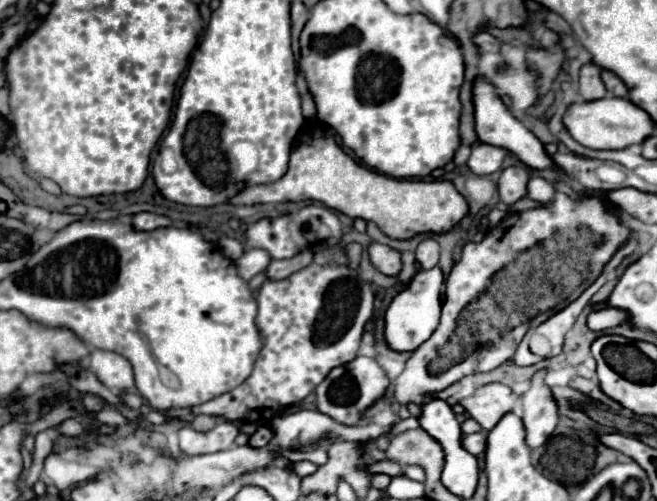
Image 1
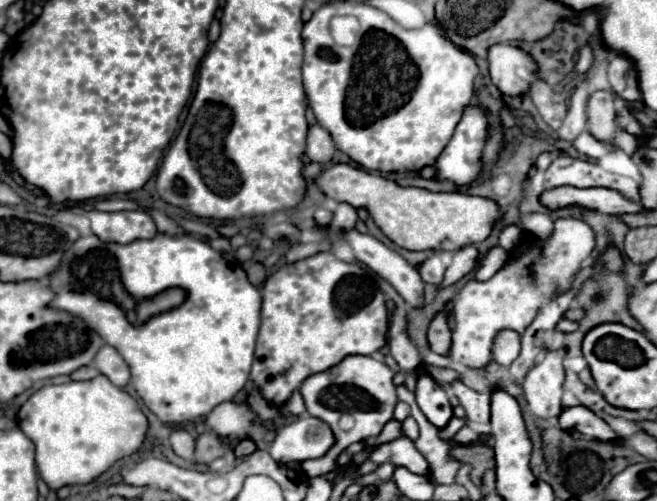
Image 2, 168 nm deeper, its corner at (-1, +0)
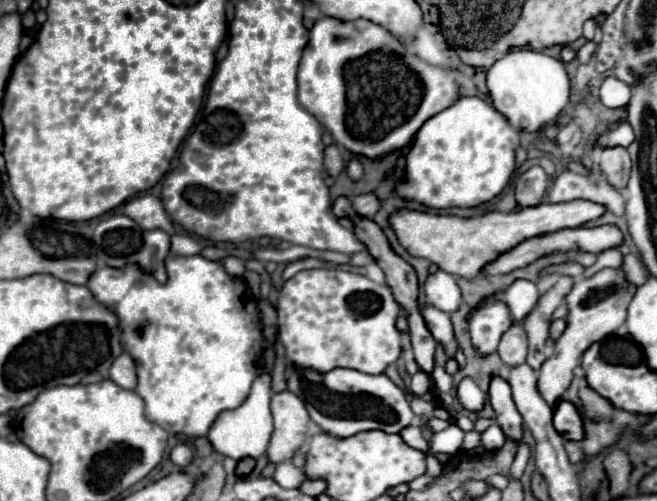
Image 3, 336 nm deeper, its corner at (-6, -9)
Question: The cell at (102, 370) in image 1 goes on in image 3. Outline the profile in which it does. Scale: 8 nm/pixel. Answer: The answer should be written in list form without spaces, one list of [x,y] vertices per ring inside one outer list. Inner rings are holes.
[[[121,353],[113,361],[113,365],[109,369],[109,377],[111,377],[111,381],[115,381],[123,389],[135,389],[137,375],[135,375],[135,363],[133,363],[133,359],[127,353]]]

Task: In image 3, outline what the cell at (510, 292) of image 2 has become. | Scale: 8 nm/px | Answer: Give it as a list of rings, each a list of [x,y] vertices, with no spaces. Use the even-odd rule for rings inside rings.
[[[503,301],[485,303],[475,309],[469,319],[469,337],[471,345],[477,349],[479,357],[495,353],[501,335],[511,327],[511,313]]]

